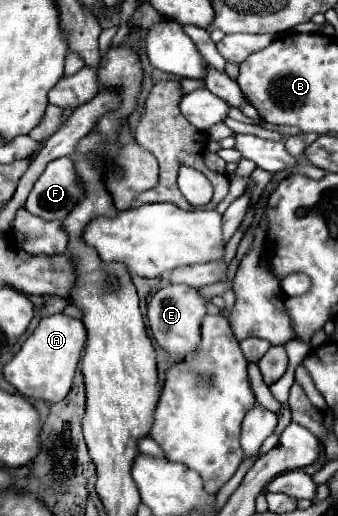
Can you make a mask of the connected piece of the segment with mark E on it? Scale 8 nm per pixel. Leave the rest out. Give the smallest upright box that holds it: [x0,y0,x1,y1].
[148,283,208,361]

